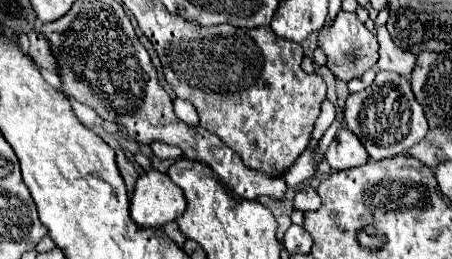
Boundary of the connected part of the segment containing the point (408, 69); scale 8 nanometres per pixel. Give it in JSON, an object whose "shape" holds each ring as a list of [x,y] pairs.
{"shape":[[[377,28],[377,40],[379,40],[379,46],[381,46],[379,48],[377,70],[395,72],[395,74],[401,74],[403,78],[409,80],[409,76],[413,72],[413,66],[415,66],[415,56],[399,50],[393,44],[387,28]]]}

